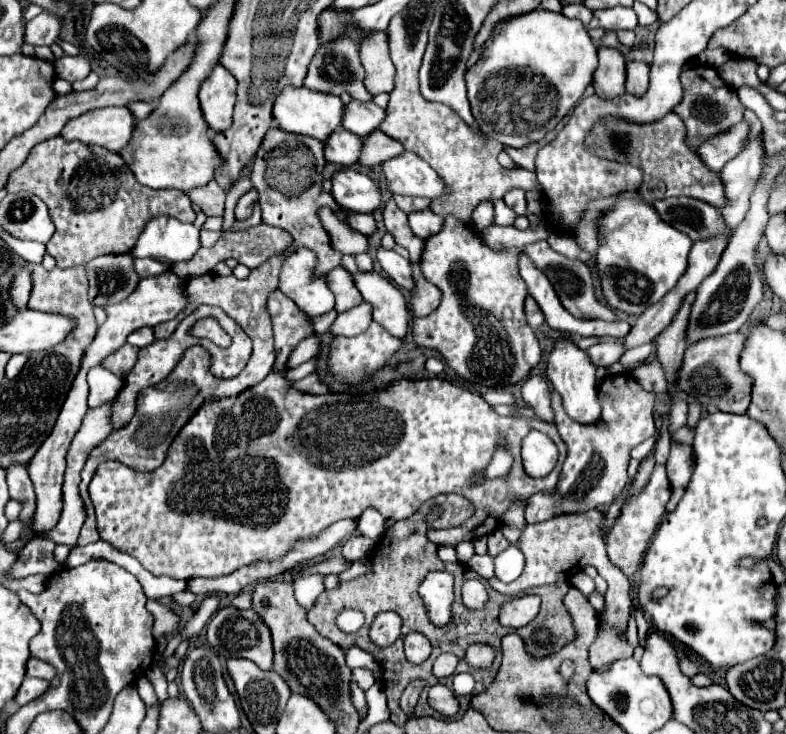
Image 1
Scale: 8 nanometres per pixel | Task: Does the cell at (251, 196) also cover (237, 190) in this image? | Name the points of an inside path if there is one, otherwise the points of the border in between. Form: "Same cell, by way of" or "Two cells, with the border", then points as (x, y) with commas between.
Two cells, with the border (236, 221), (234, 209), (238, 199), (254, 188)

